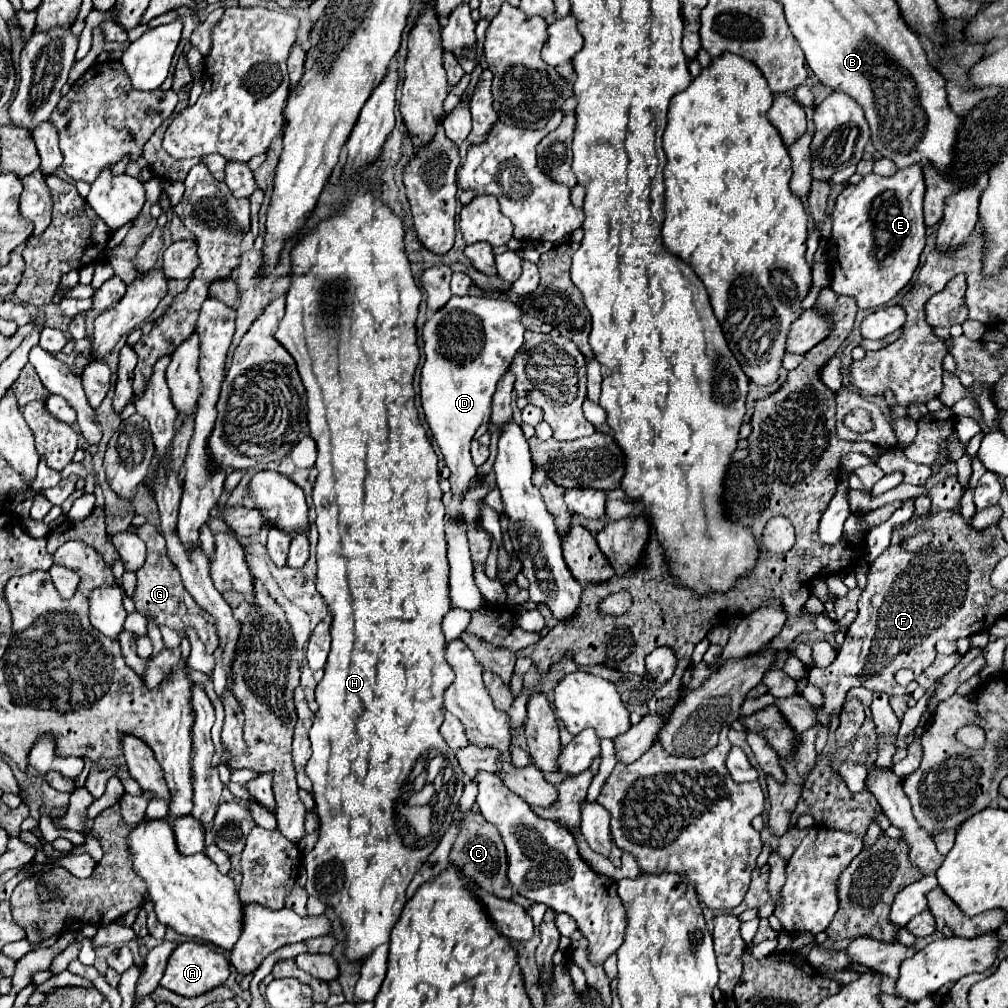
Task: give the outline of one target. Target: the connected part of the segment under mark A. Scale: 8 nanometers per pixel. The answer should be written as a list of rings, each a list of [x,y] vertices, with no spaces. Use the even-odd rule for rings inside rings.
[[[184,942],[184,944],[178,944],[176,950],[170,954],[168,966],[166,966],[164,976],[160,980],[160,986],[168,988],[180,996],[192,998],[192,996],[200,996],[200,994],[224,984],[228,974],[230,974],[230,964],[220,952],[212,950],[208,944]]]

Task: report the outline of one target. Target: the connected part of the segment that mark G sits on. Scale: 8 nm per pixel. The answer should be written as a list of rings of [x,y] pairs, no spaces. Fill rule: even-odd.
[[[146,522],[144,526],[130,526],[130,532],[136,532],[148,546],[148,558],[146,564],[138,570],[138,588],[134,594],[134,604],[136,610],[142,612],[144,616],[154,616],[158,626],[168,626],[168,628],[176,628],[182,636],[184,636],[184,628],[192,626],[196,628],[198,636],[202,638],[206,652],[214,654],[214,650],[218,648],[218,634],[216,634],[216,622],[214,618],[206,616],[206,612],[202,612],[202,608],[198,608],[198,604],[194,602],[194,598],[186,592],[186,588],[182,586],[180,580],[180,572],[174,568],[174,564],[168,560],[166,556],[166,542],[164,536],[158,532],[158,528],[150,522]]]

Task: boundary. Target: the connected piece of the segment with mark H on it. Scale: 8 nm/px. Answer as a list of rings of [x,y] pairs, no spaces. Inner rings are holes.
[[[362,182],[362,186],[350,196],[348,204],[344,204],[340,210],[336,210],[330,218],[322,220],[316,228],[312,228],[306,236],[298,240],[298,244],[290,252],[292,260],[292,282],[290,290],[286,294],[286,316],[282,318],[274,338],[292,354],[298,374],[302,378],[302,384],[306,388],[308,396],[308,430],[310,438],[318,446],[318,458],[316,458],[316,470],[318,478],[314,484],[314,506],[316,506],[316,526],[318,526],[318,550],[316,550],[316,560],[318,560],[318,578],[316,578],[316,588],[320,596],[328,602],[332,610],[332,650],[326,662],[324,678],[316,686],[316,702],[318,702],[318,712],[314,716],[314,724],[310,728],[310,746],[312,746],[312,758],[306,764],[306,774],[314,784],[314,800],[316,800],[316,814],[320,816],[320,838],[318,844],[312,852],[304,856],[304,870],[306,870],[306,890],[312,892],[312,896],[320,898],[322,902],[330,904],[330,908],[342,918],[344,930],[348,934],[348,946],[346,946],[346,956],[352,962],[358,962],[374,952],[380,944],[388,942],[390,930],[400,918],[400,912],[406,904],[406,886],[410,884],[412,876],[416,870],[424,864],[424,860],[432,854],[432,850],[438,846],[438,838],[422,840],[416,838],[416,834],[406,834],[402,836],[396,828],[396,810],[394,804],[400,796],[402,786],[406,784],[406,778],[410,770],[416,764],[416,758],[428,750],[450,754],[450,748],[446,748],[446,742],[440,734],[440,724],[444,722],[444,692],[454,682],[454,672],[446,664],[446,638],[442,632],[442,620],[450,610],[450,596],[448,596],[448,564],[446,564],[446,540],[445,540],[445,506],[442,504],[442,492],[438,486],[438,468],[436,468],[436,452],[426,436],[426,430],[420,424],[418,410],[414,406],[414,372],[420,362],[420,350],[418,350],[418,334],[416,334],[416,318],[418,318],[418,306],[422,300],[422,292],[412,276],[410,270],[410,260],[404,250],[404,224],[402,220],[378,198],[372,196],[370,186]],[[326,286],[336,286],[342,290],[342,296],[338,298],[324,298]],[[338,304],[339,318],[334,316],[334,306]]]

